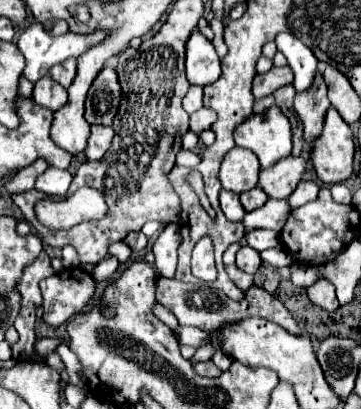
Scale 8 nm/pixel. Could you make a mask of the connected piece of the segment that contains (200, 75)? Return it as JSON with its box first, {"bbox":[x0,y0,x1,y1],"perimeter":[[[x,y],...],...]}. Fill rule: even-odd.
{"bbox":[187,30,221,86],"perimeter":[[[195,30],[187,42],[187,80],[191,86],[209,86],[217,82],[221,76],[221,66],[219,66],[219,56],[213,48],[213,44],[199,32]]]}

